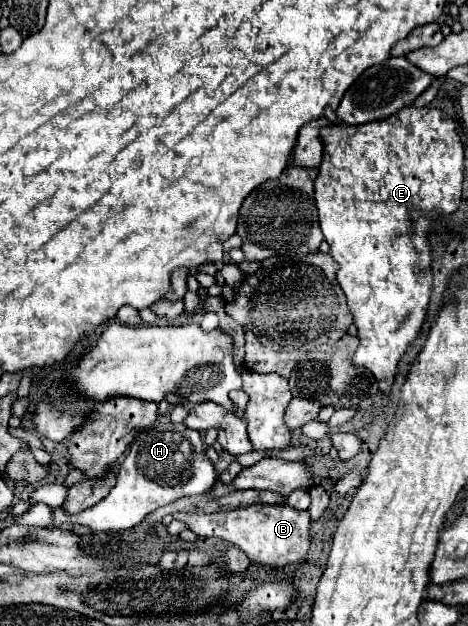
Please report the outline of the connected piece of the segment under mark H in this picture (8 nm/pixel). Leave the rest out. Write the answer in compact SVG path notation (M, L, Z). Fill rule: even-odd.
M170 421L156 423L152 427L142 429L136 435L136 439L130 445L130 451L126 453L124 461L120 463L120 469L118 469L118 475L116 475L116 485L110 489L110 493L100 503L96 503L94 507L90 507L86 511L74 513L74 515L64 511L62 507L54 507L52 509L54 525L48 527L48 529L62 527L62 525L84 525L94 533L96 531L126 531L126 529L134 529L138 523L142 523L142 519L148 513L156 511L158 507L168 505L168 503L176 501L180 497L186 497L186 495L202 495L202 491L208 491L208 487L212 487L216 477L218 477L216 467L206 457L206 443L204 443L204 439L202 439L202 435L198 431L188 429L182 423L170 423Z

